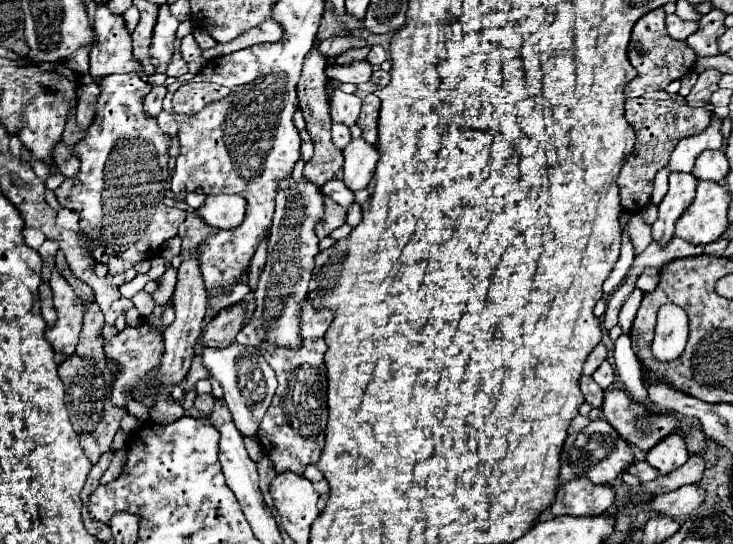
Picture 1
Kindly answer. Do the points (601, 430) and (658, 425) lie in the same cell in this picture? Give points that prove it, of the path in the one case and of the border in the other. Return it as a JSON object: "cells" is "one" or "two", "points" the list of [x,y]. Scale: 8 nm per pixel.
{"cells":"two","points":[[601,417],[603,419],[606,419],[618,431],[618,434],[620,434],[622,438],[625,438],[634,448]]}

